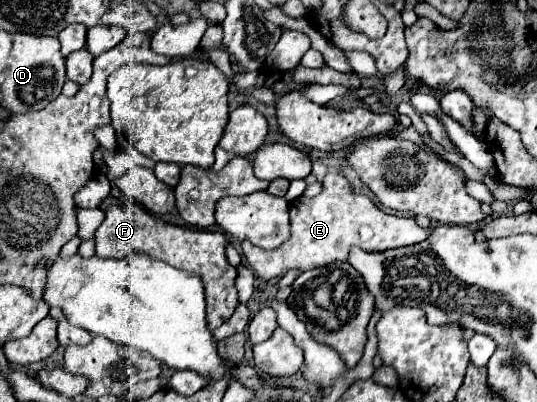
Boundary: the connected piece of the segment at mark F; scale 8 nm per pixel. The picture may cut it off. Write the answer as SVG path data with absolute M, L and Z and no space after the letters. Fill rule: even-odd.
M138 203L110 207L106 211L106 219L96 229L96 255L100 255L102 259L122 259L130 253L146 253L170 263L172 267L198 275L206 287L206 313L210 331L226 323L238 307L238 291L234 285L238 271L226 259L226 245L228 239L224 233L192 231L170 225L160 217L150 215Z

